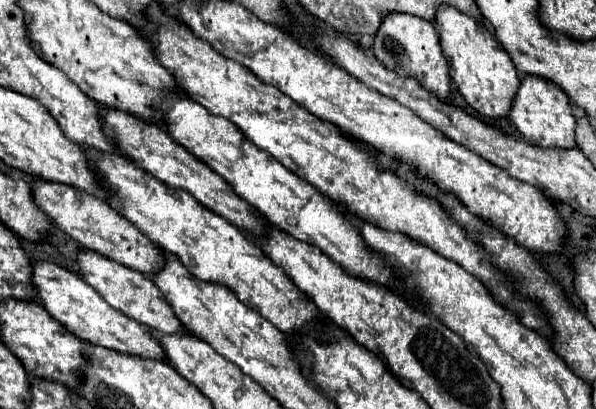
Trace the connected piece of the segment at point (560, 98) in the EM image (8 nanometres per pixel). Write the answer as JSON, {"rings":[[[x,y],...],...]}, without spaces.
{"rings":[[[524,76],[520,82],[518,96],[514,98],[510,120],[518,128],[520,136],[540,148],[576,148],[574,128],[576,120],[572,116],[572,106],[564,90],[552,82],[538,76]]]}

